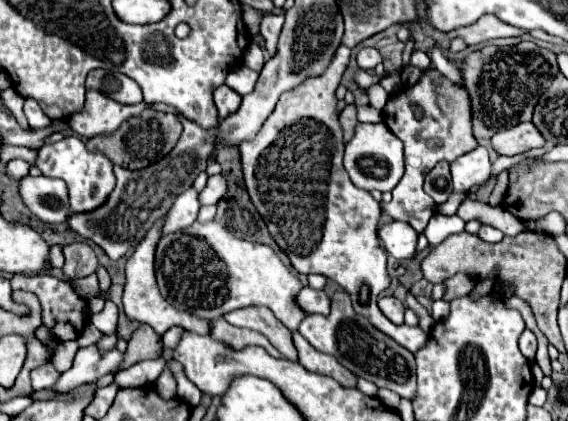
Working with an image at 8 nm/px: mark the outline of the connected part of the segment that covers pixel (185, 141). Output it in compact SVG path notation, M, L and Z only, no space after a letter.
M184 116L178 118L184 130L170 154L142 170L124 170L120 166L114 166L116 188L112 190L108 200L90 212L72 212L66 220L70 230L98 244L110 256L110 260L120 260L130 248L136 248L146 236L146 232L154 226L154 222L168 212L168 206L172 206L174 198L188 190L194 178L208 166L208 154L212 154L214 132L202 130Z

